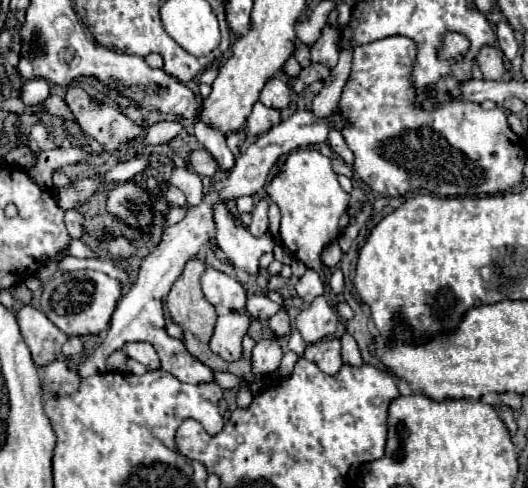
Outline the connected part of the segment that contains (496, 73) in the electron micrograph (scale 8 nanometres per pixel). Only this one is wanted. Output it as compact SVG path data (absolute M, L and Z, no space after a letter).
M482 47L478 55L478 63L486 81L500 81L506 73L502 51L496 47Z

